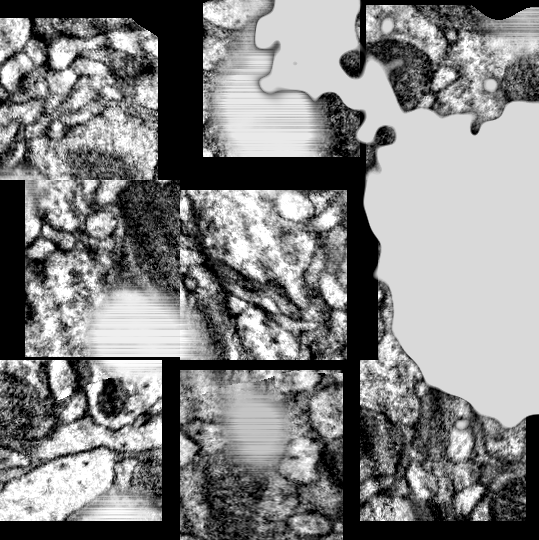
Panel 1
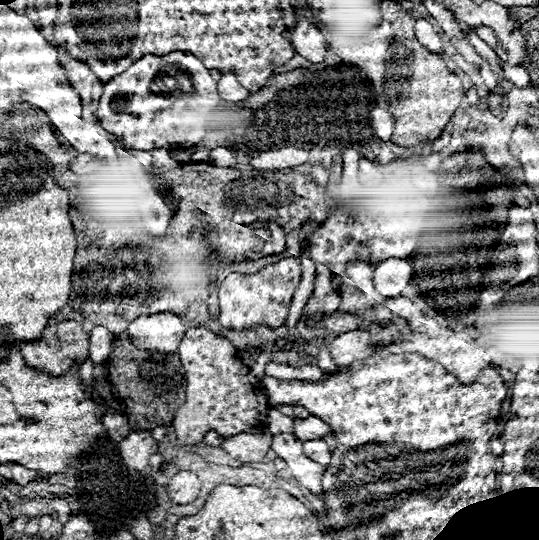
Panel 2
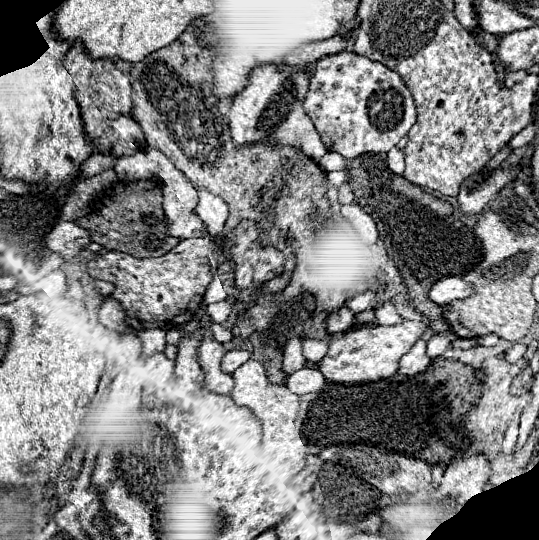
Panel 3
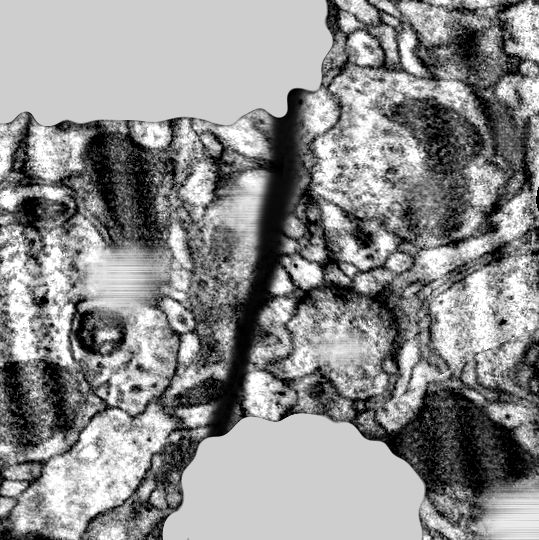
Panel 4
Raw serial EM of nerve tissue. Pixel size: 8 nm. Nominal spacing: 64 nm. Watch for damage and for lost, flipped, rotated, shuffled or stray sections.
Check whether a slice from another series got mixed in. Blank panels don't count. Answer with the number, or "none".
none

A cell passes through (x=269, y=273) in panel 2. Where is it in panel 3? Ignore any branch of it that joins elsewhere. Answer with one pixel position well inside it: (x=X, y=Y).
(x=253, y=265)

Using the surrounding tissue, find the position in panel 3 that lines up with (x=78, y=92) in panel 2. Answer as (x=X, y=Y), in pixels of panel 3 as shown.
(x=332, y=29)

